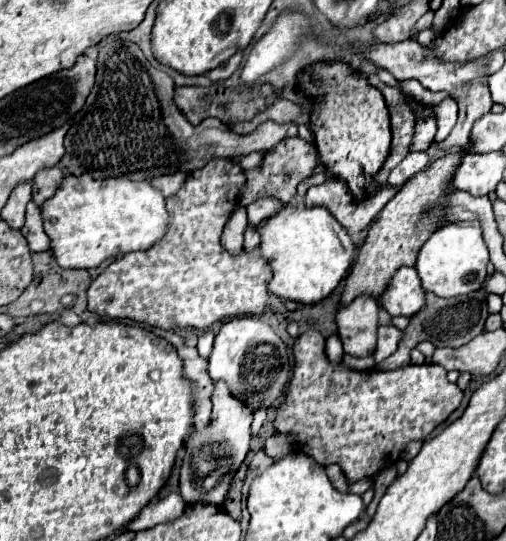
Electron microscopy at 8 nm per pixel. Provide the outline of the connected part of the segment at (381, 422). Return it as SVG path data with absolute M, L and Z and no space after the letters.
M308 330L298 336L294 344L294 362L294 376L290 380L286 400L280 404L274 420L276 430L282 434L296 434L298 450L314 456L318 464L340 464L350 482L370 478L396 464L400 452L410 440L426 440L430 432L442 424L462 402L462 390L448 382L446 370L438 364L408 364L388 372L356 372L344 364L330 366L324 354L324 338L318 330Z

